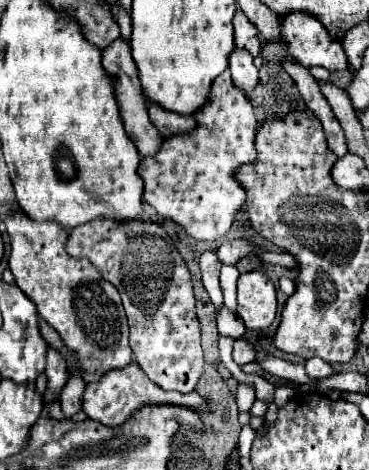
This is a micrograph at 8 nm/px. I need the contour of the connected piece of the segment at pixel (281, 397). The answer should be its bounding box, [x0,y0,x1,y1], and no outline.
[274,385,295,408]

